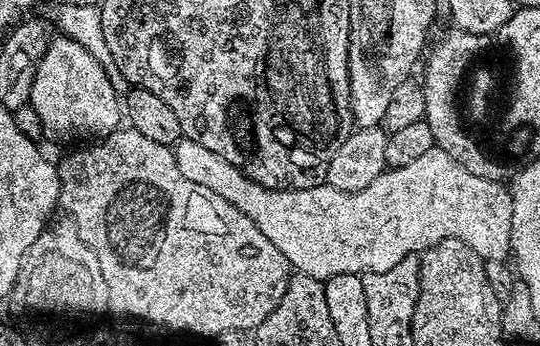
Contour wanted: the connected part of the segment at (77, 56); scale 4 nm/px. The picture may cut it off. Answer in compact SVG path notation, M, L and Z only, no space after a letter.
M58 35L47 47L28 89L28 103L45 135L62 139L72 135L103 132L110 126L114 109L114 87L96 61L96 55L68 36Z

